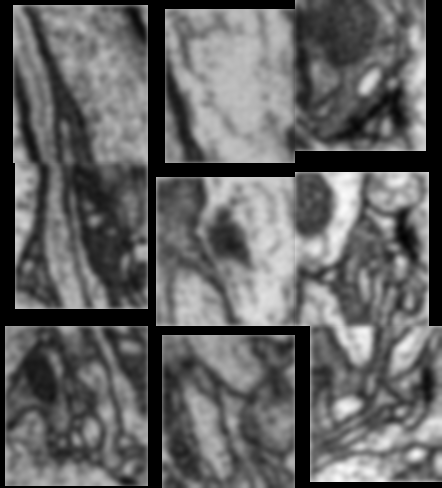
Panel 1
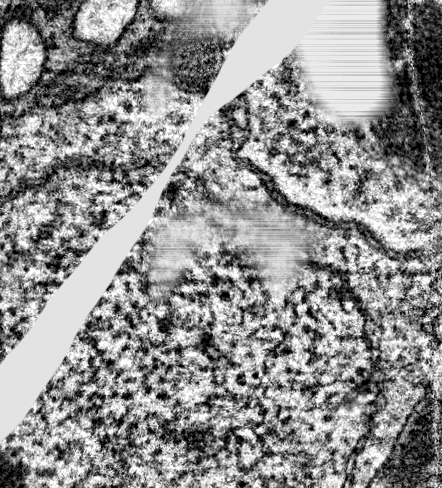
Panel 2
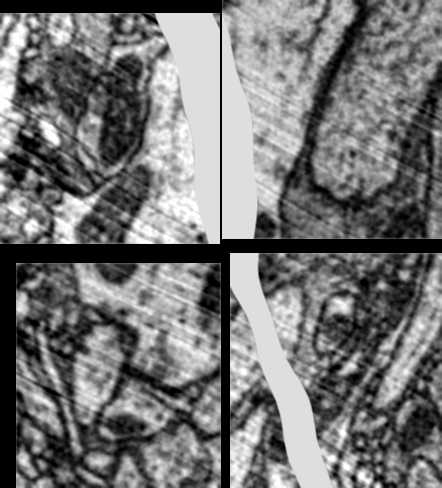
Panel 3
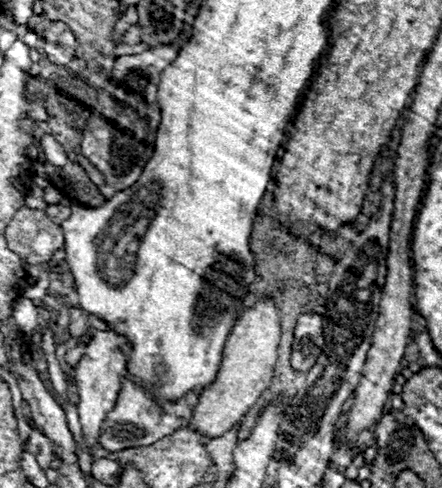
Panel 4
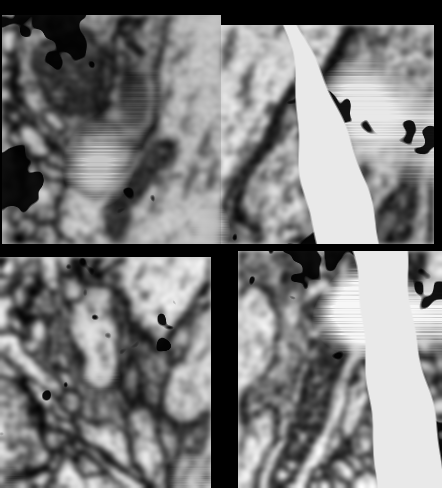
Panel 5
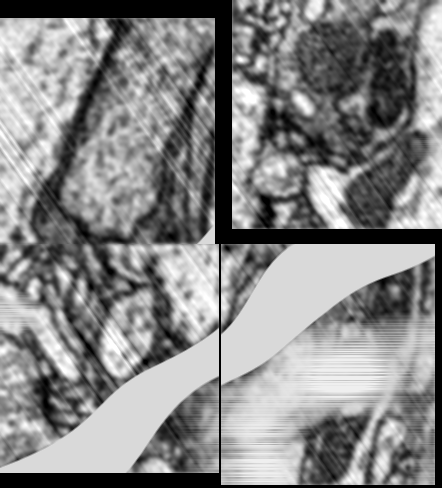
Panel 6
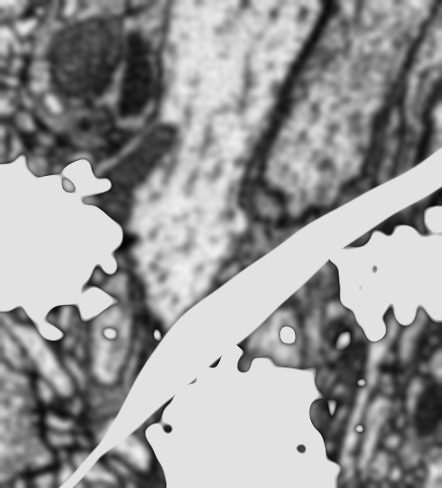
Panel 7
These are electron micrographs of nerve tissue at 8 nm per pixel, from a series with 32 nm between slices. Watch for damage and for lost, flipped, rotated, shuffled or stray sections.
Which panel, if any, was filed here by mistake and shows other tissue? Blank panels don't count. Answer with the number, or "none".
2

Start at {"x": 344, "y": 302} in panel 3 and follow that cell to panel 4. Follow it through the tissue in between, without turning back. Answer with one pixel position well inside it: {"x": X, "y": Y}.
{"x": 308, "y": 344}

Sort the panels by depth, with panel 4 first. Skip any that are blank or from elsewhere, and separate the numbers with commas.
4, 3, 1, 6, 7, 5

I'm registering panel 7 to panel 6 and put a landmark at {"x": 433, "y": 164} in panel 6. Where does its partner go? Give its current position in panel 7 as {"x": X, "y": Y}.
{"x": 178, "y": 158}

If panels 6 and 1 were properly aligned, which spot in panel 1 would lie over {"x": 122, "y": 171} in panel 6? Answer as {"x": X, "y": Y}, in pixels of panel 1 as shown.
{"x": 124, "y": 133}

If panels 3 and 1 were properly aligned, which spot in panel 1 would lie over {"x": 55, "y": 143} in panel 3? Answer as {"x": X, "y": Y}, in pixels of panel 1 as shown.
{"x": 362, "y": 91}

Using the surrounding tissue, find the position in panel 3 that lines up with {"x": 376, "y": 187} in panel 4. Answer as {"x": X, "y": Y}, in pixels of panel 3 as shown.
{"x": 411, "y": 155}

